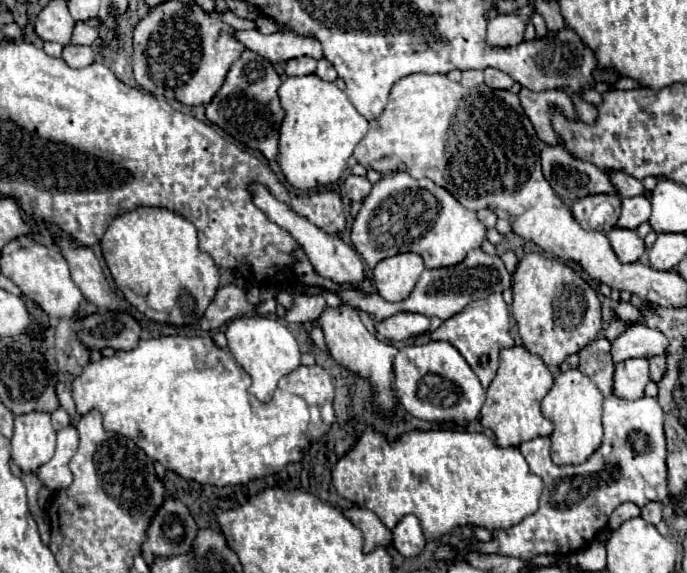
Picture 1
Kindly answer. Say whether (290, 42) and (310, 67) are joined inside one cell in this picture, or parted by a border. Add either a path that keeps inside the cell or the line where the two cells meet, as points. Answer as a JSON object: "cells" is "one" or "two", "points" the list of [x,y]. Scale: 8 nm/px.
{"cells":"two","points":[[283,65],[286,61],[289,61],[290,59],[295,59],[296,57],[308,56],[313,57],[317,60]]}

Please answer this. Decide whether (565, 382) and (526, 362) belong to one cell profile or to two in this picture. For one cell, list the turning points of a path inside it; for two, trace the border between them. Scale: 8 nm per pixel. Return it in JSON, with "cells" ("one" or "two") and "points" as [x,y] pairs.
{"cells":"two","points":[[550,436],[554,430],[554,424],[551,419],[542,415],[541,404],[542,399],[544,399],[554,384],[556,373]]}

